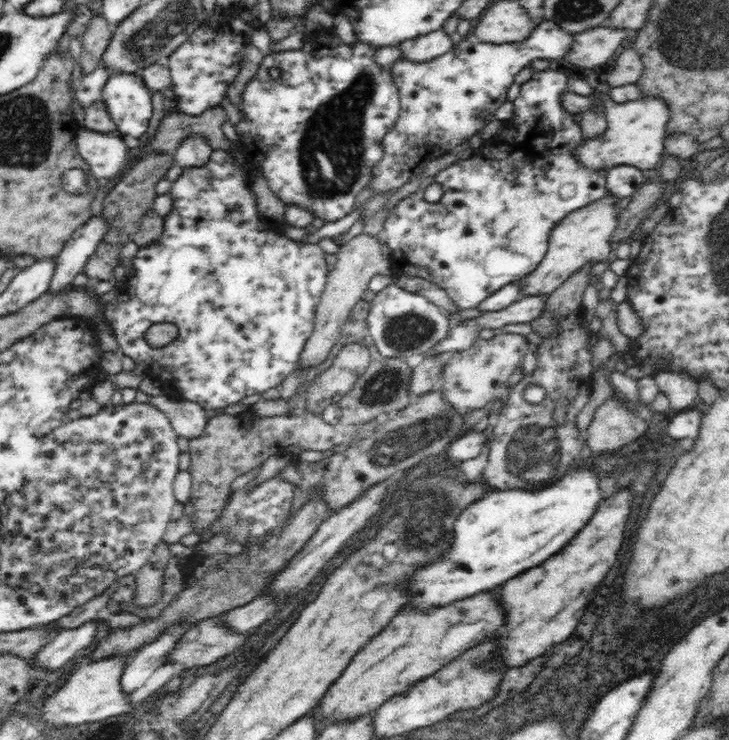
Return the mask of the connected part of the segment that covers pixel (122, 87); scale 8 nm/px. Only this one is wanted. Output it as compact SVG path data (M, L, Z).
M136 73L110 75L102 100L119 136L145 135L153 115L152 98L144 80Z

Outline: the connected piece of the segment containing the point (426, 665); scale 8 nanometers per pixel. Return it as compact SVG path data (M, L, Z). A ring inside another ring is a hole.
M500 586L496 587L494 592L480 592L478 595L468 596L468 600L460 599L456 600L456 604L445 604L444 608L432 608L432 612L400 612L398 616L392 618L392 622L384 628L382 634L374 636L350 662L350 666L341 673L342 678L334 681L333 684L329 687L328 692L325 692L325 695L320 700L320 706L316 708L316 712L312 714L314 720L352 720L352 718L358 718L358 716L364 716L364 714L369 714L375 712L379 707L382 706L389 698L393 696L402 694L406 692L408 688L412 687L417 681L423 680L424 677L438 672L443 666L446 666L451 660L458 658L464 651L467 651L469 648L476 646L479 642L482 642L487 637L490 637L496 630L500 628L500 608L496 608L496 592L500 592Z

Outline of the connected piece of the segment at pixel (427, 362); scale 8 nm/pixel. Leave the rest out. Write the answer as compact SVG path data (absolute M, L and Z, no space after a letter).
M440 356L420 358L419 365L414 366L410 374L408 392L411 393L412 398L416 399L420 395L440 389L442 366L444 364L440 362Z

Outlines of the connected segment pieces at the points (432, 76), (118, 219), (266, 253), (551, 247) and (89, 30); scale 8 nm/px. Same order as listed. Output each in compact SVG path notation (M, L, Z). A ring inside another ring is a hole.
M543 20L533 30L526 40L519 43L480 43L470 38L453 43L448 52L432 60L414 62L401 57L392 64L391 78L399 91L401 110L394 126L384 136L383 160L376 164L371 172L372 196L381 194L389 198L400 187L409 183L413 176L421 176L428 162L450 154L459 145L481 132L488 122L496 118L498 109L507 102L509 88L515 84L515 78L522 69L530 66L537 58L560 60L572 46L573 34L560 31L556 23Z
M156 154L148 155L133 164L133 167L118 181L104 197L103 210L100 218L108 225L106 234L102 236L100 244L85 264L84 273L88 278L96 278L99 281L112 280L114 268L118 265L118 252L126 242L132 241L133 233L138 229L146 212L152 210L155 204L156 184L164 178L164 175L174 166L174 155Z
M213 150L210 158L204 166L183 167L180 176L172 183L170 193L172 197L172 211L164 217L164 226L160 238L152 244L140 246L131 259L132 272L128 273L128 284L125 288L119 289L119 294L128 296L121 298L117 296L112 302L102 305L99 317L110 326L116 342L120 346L120 352L130 357L134 363L146 365L145 376L150 377L168 394L168 396L182 398L188 402L198 403L205 410L218 410L227 406L238 404L242 398L257 393L262 395L270 388L281 388L284 379L292 374L297 368L300 354L303 352L308 337L315 327L315 312L324 292L327 276L330 270L324 259L325 252L318 243L296 242L286 235L264 234L264 218L258 211L258 199L251 188L253 177L251 170L244 169L237 165L232 155L224 150ZM170 322L178 327L178 338L164 348L152 348L146 344L144 334L152 324Z
M606 198L598 200L596 204L590 204L567 215L564 219L552 227L550 238L548 239L548 250L540 264L530 275L524 276L516 281L520 287L522 296L549 295L559 286L563 286L566 279L570 279L572 274L580 270L584 264L595 260L596 263L607 259L610 254L610 236L614 228L618 226L618 208L614 208L616 198Z
M102 15L95 16L86 27L85 33L81 36L83 51L78 58L83 77L100 68L101 56L104 56L113 31Z

